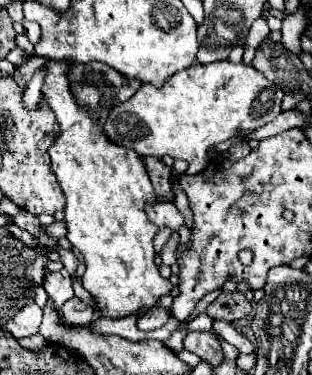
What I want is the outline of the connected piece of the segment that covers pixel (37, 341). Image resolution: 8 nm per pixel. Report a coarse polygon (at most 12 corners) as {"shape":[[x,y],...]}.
{"shape":[[39,333],[17,341],[22,347],[40,351],[49,344]]}

